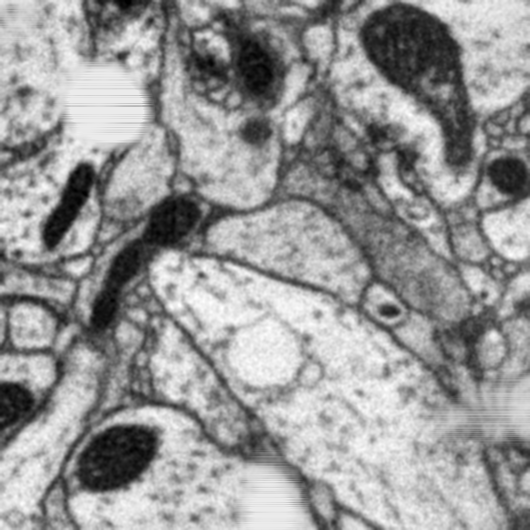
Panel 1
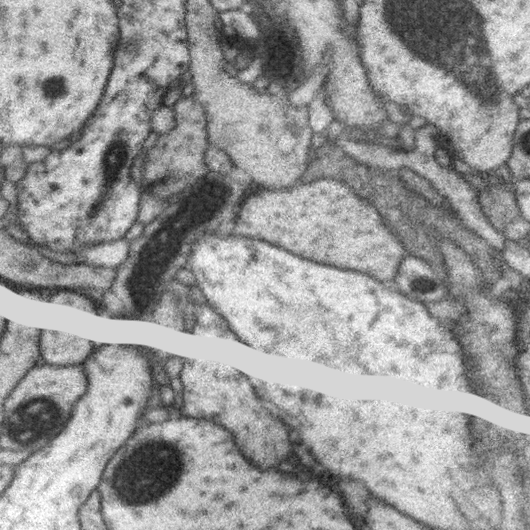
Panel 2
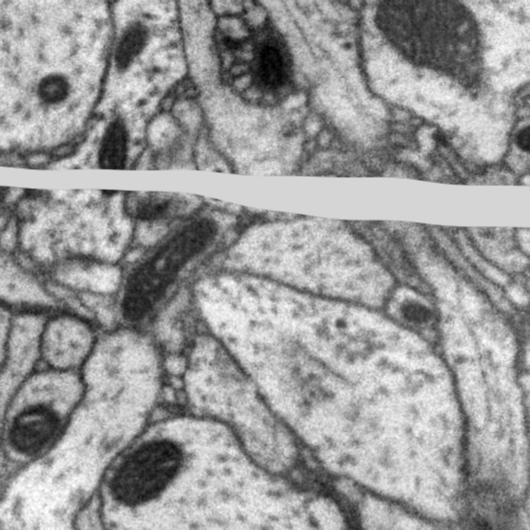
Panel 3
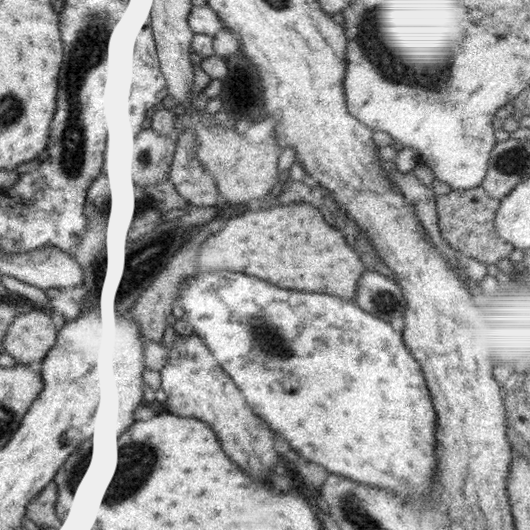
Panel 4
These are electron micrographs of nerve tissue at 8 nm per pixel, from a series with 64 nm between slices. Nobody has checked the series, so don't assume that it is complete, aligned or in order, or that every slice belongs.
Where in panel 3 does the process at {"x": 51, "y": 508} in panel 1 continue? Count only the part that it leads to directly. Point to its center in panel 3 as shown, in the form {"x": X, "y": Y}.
{"x": 89, "y": 522}

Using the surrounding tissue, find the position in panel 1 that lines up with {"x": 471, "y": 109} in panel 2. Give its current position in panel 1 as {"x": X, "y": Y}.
{"x": 440, "y": 135}

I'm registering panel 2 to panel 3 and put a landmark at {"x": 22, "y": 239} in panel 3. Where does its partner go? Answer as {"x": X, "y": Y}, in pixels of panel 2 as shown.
{"x": 25, "y": 219}

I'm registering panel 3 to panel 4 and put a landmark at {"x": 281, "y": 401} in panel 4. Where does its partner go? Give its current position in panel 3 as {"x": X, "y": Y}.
{"x": 303, "y": 409}

